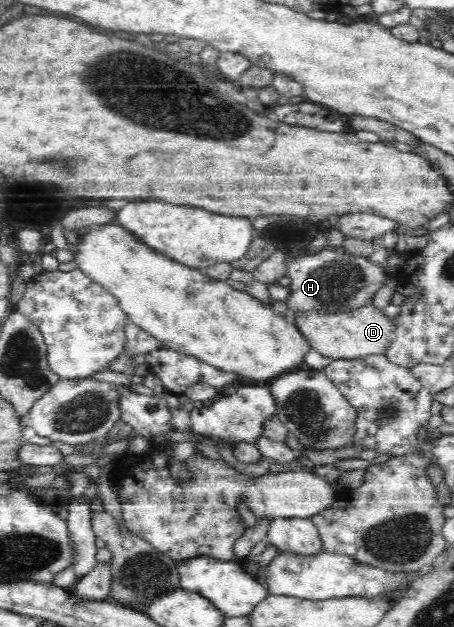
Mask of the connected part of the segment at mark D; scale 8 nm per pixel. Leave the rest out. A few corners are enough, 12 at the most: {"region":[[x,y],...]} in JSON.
{"region":[[377,306],[291,316],[331,359],[383,356],[397,323]]}

